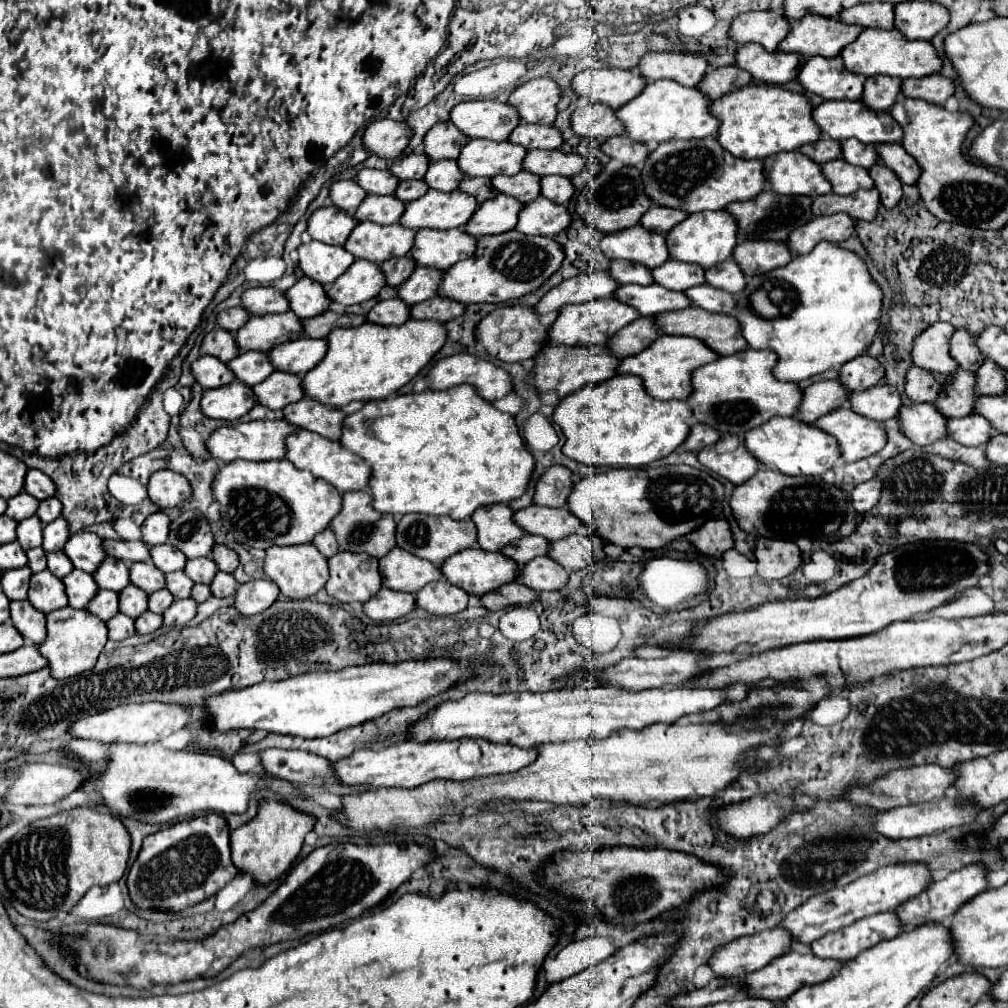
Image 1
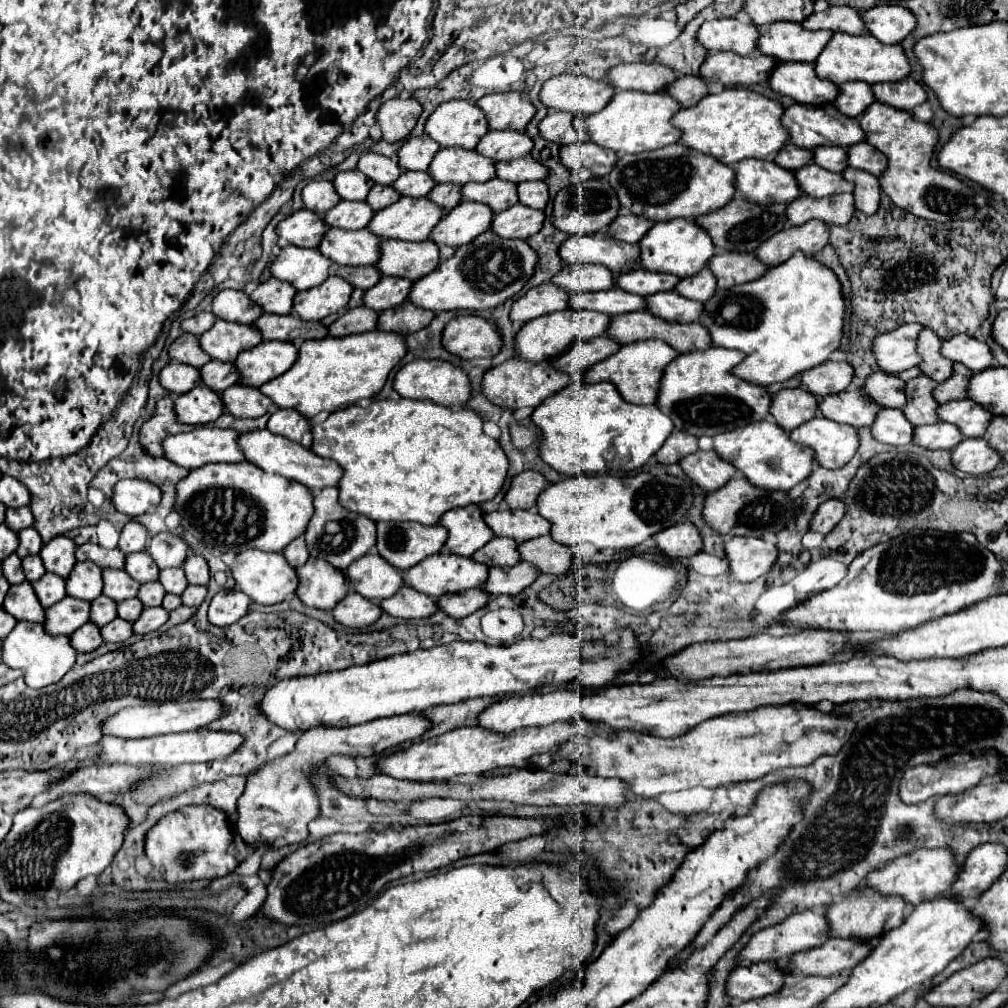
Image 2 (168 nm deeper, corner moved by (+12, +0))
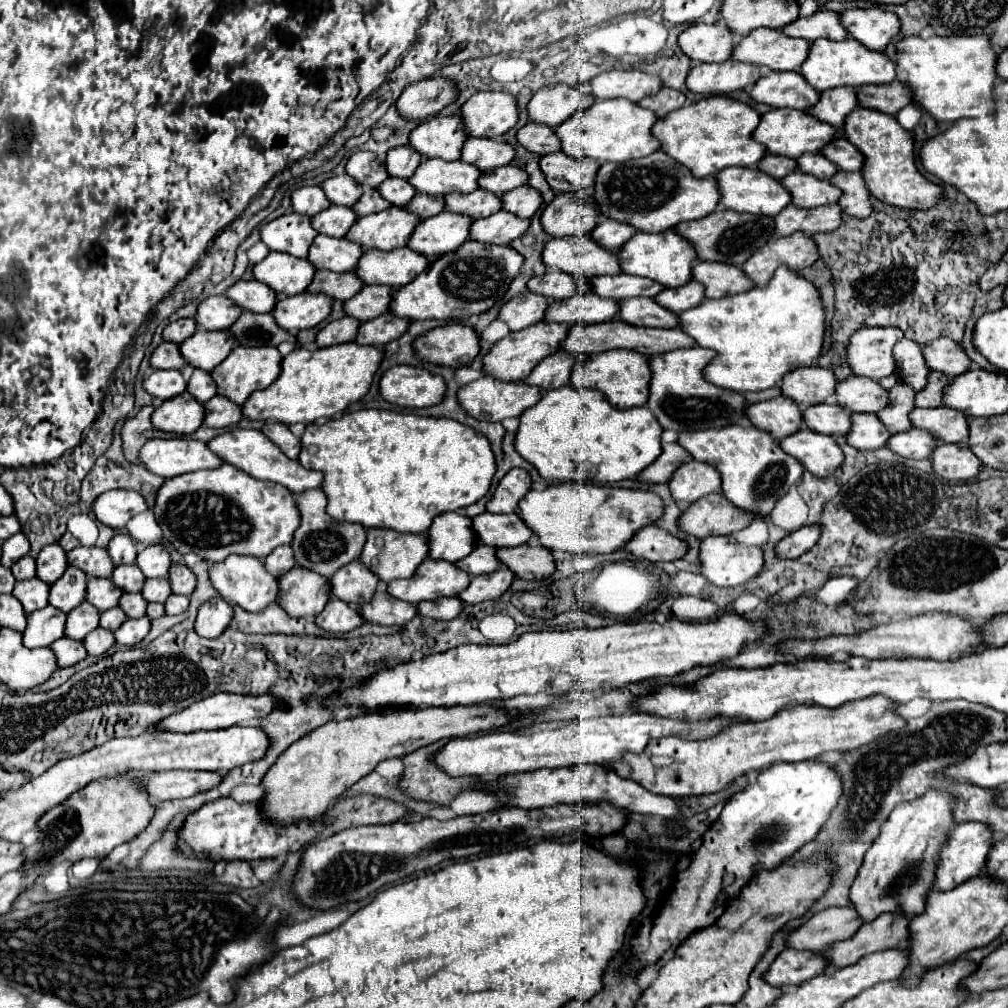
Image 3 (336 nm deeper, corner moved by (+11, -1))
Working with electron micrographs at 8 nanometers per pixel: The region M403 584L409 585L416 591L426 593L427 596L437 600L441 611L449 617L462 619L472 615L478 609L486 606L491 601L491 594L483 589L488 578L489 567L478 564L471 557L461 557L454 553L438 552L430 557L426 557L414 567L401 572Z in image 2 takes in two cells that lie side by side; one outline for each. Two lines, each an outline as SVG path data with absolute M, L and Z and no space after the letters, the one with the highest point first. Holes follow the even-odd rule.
M438 552L430 557L426 557L414 567L401 572L403 584L409 585L416 591L426 593L434 600L445 596L445 593L460 593L469 589L480 588L484 586L489 574L489 567L478 564L471 557L461 557L454 553Z
M480 587L460 593L445 593L445 596L437 599L437 604L439 609L449 617L462 619L472 615L478 609L482 609L489 601L491 601L491 594Z

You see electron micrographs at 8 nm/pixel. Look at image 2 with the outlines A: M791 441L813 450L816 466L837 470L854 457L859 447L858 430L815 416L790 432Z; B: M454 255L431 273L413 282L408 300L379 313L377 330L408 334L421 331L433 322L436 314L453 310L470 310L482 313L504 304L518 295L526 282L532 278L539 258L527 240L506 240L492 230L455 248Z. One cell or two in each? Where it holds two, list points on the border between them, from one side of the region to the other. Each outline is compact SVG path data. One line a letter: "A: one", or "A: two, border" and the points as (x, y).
A: one
B: two, border (408, 300), (418, 306), (429, 308), (435, 314)

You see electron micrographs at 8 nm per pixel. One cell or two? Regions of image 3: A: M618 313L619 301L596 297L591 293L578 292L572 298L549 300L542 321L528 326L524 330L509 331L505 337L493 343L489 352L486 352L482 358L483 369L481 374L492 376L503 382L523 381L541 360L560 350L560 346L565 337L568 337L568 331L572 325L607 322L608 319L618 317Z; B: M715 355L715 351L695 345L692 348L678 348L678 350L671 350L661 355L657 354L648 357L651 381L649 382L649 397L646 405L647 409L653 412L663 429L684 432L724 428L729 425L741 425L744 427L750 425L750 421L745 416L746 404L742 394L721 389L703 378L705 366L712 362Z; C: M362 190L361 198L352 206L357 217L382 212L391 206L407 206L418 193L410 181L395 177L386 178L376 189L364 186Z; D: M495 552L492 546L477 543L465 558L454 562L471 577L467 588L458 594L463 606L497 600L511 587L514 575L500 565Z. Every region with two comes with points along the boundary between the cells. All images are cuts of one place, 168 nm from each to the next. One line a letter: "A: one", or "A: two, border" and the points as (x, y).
A: two, border (541, 321), (569, 323), (571, 325)
B: one
C: two, border (376, 188), (376, 191), (391, 205)
D: two, border (501, 566), (489, 573), (482, 573), (471, 577)

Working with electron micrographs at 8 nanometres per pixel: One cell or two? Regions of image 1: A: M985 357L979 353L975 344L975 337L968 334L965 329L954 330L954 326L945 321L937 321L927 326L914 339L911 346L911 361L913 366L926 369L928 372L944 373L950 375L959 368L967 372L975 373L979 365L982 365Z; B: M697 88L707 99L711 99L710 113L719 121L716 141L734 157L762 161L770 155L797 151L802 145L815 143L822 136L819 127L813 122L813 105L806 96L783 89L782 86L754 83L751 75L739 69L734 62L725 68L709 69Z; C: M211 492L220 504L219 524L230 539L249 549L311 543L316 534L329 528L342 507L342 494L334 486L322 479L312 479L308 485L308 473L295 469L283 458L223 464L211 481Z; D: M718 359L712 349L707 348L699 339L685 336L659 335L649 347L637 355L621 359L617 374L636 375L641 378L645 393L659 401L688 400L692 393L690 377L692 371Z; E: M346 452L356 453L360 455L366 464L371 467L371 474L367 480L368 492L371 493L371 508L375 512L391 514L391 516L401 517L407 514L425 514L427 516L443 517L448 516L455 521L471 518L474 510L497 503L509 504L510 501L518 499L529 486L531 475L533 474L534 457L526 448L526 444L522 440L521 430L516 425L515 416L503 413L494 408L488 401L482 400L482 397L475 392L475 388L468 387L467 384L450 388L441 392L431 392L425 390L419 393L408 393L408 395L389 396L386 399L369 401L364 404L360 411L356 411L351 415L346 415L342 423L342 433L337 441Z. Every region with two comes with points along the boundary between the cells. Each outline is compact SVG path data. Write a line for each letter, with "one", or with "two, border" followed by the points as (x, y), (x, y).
A: two, border (954, 330), (949, 337), (949, 355), (958, 368)
B: two, border (753, 82), (726, 92), (711, 101)
C: one
D: one
E: one

